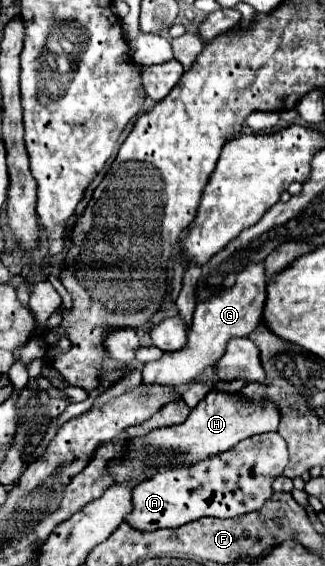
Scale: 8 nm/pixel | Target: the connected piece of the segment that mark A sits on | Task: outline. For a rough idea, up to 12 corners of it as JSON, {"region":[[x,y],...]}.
{"region":[[279,433],[133,487],[123,521],[177,529],[259,511],[283,473]]}

